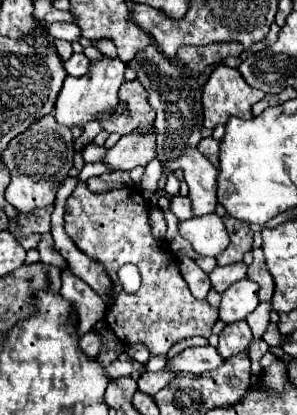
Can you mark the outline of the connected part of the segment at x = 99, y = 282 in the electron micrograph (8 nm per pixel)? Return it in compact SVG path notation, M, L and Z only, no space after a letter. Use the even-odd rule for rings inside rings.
M66 178L64 184L60 186L60 190L56 192L56 204L54 204L54 212L52 212L52 230L50 232L52 232L56 250L68 262L70 272L76 274L78 278L82 278L110 306L112 304L112 294L110 294L112 282L108 278L108 274L104 272L104 266L98 264L96 260L88 258L84 252L80 252L76 248L76 244L70 240L70 236L64 232L64 226L62 226L64 224L64 204L76 184L78 184L78 178Z

